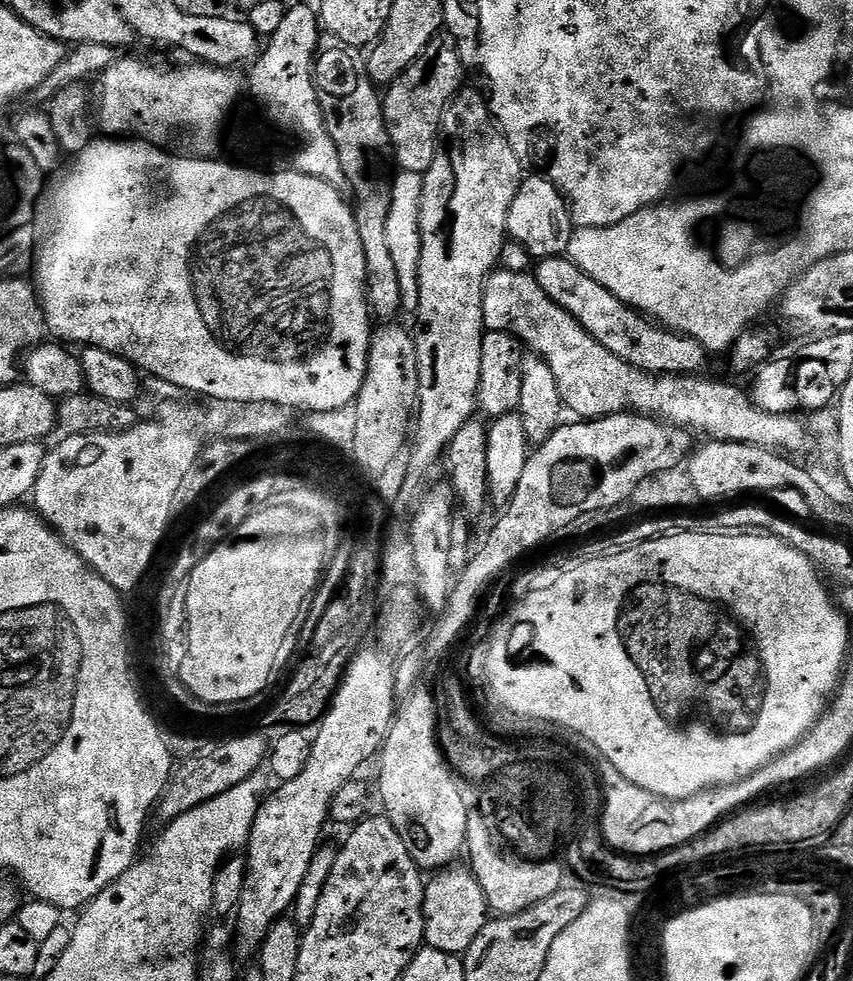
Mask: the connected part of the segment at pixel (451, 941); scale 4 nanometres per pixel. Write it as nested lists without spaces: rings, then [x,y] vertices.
[[[449,866],[427,881],[424,889],[424,944],[443,952],[463,954],[488,925],[490,909],[482,886],[467,867]]]

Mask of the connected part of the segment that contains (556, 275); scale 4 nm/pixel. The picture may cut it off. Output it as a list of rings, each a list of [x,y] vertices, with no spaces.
[[[549,256],[541,259],[535,265],[536,281],[550,294],[558,306],[562,306],[579,322],[594,338],[594,342],[602,342],[610,354],[622,358],[643,372],[663,374],[665,376],[687,376],[703,373],[706,349],[692,336],[681,336],[679,332],[671,331],[649,317],[622,302],[606,286],[602,286],[590,274],[586,274],[571,259],[564,256]]]

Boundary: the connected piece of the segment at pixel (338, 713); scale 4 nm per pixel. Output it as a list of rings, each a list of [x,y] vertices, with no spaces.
[[[357,651],[327,714],[315,729],[306,770],[298,778],[283,781],[280,789],[277,792],[275,789],[260,805],[254,818],[246,845],[248,874],[240,905],[234,913],[234,948],[241,957],[251,952],[253,955],[270,926],[287,913],[284,912],[287,908],[289,911],[295,905],[298,886],[302,886],[302,878],[306,878],[306,870],[310,870],[310,862],[322,843],[320,835],[324,832],[324,823],[329,823],[338,790],[359,773],[356,771],[372,755],[373,759],[383,749],[397,711],[393,665],[388,665],[380,652]]]

